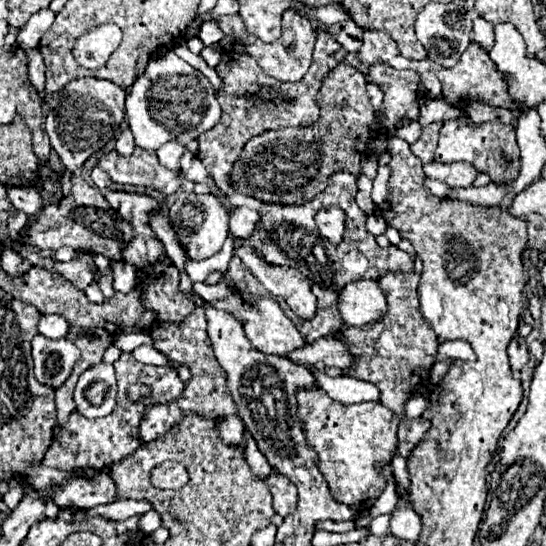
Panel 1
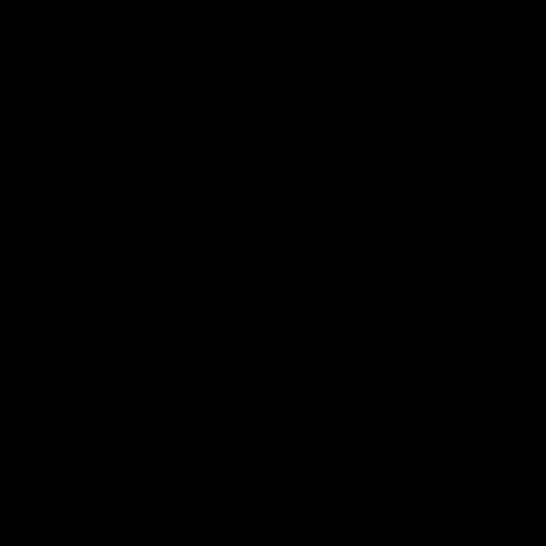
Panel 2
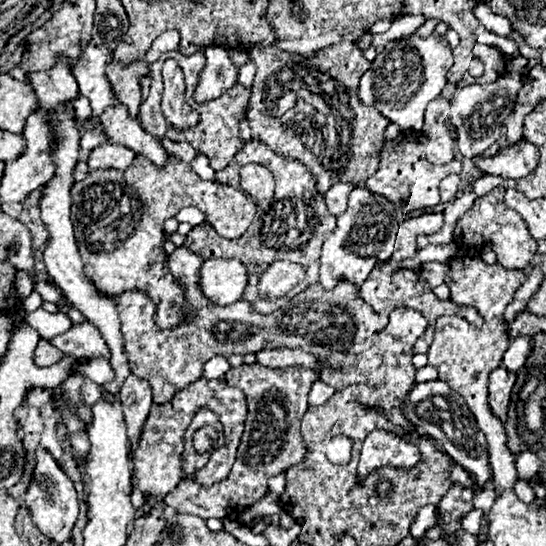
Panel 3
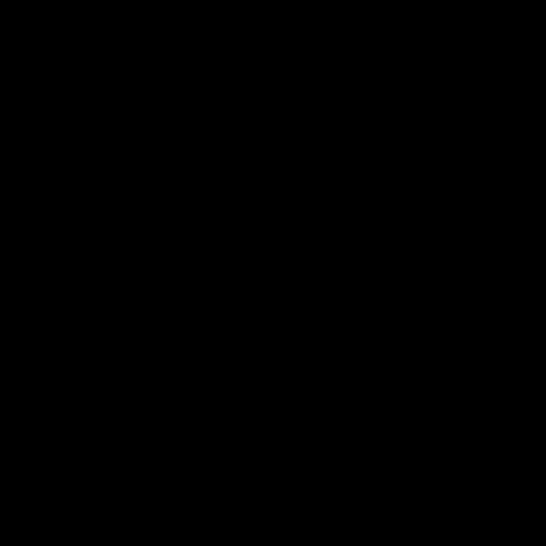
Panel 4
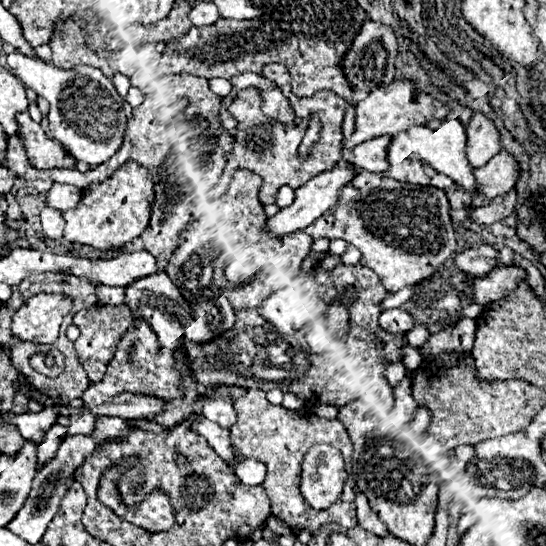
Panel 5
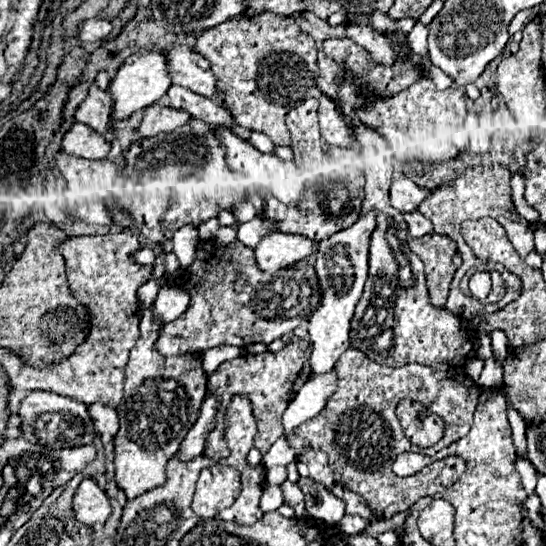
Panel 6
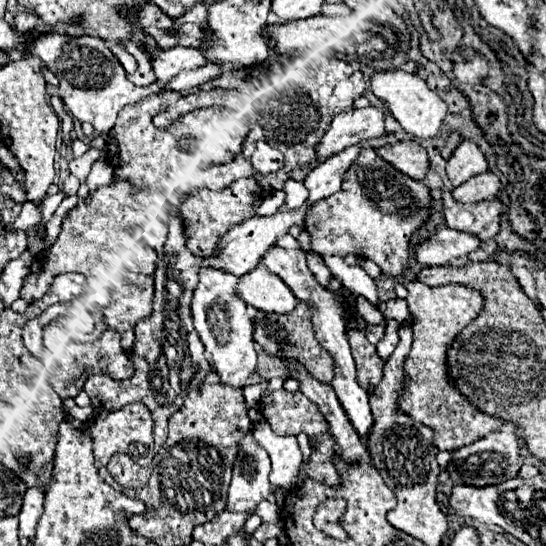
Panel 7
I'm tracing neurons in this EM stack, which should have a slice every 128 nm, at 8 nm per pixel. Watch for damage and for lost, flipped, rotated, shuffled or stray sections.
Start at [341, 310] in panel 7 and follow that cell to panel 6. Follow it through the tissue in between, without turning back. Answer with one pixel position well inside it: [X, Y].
[251, 233]

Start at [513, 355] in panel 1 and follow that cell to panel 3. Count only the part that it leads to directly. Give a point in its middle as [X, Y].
[45, 356]

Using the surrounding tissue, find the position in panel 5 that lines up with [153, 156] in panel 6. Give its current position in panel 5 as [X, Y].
[405, 205]

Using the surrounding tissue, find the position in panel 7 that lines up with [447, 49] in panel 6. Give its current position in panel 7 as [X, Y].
[116, 99]

